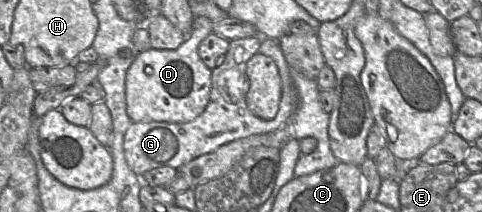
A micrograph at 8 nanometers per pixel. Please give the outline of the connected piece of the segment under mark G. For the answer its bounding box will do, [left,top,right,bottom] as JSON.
[123,35,282,176]

